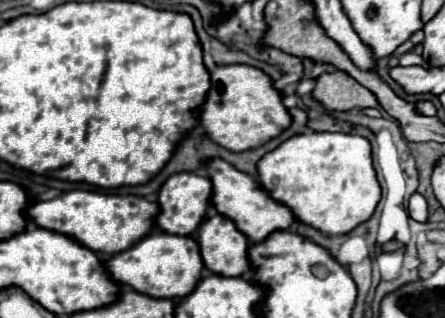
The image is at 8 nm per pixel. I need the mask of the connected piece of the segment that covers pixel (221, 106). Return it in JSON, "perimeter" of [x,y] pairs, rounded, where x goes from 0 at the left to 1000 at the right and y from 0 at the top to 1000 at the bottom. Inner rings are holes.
{"perimeter":[[[490,208],[476,226],[476,277],[454,333],[449,390],[499,465],[517,478],[553,478],[634,421],[656,390],[656,365],[598,226],[571,208]]]}

